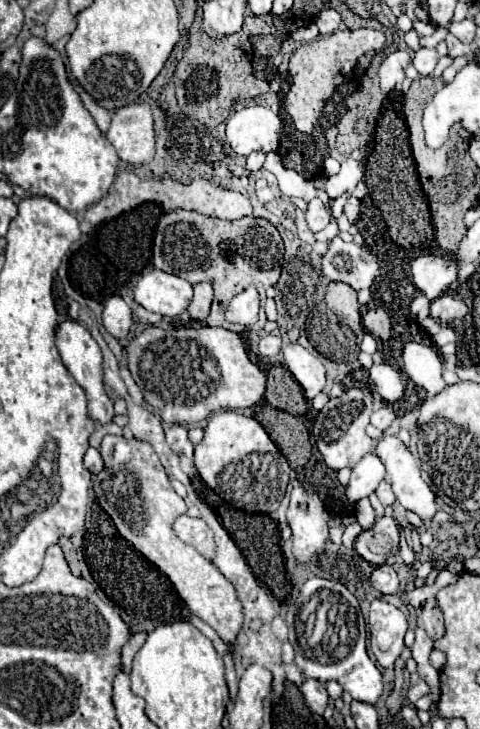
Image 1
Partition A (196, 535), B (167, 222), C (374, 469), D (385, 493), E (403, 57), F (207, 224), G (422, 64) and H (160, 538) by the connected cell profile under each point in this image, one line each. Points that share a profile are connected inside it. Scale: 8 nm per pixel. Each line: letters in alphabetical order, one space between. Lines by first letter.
A
B F
C
D
E
G
H

